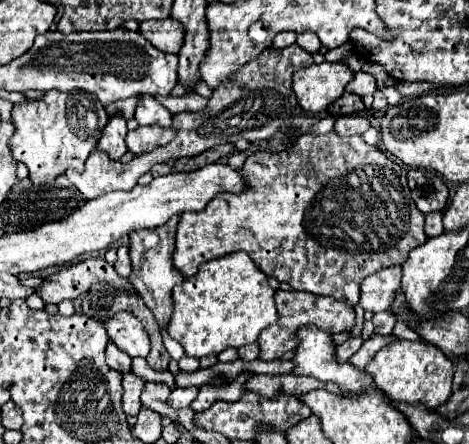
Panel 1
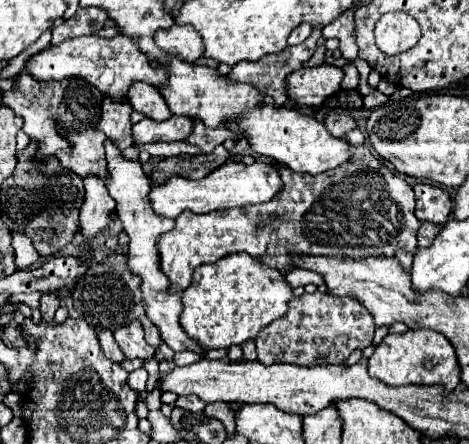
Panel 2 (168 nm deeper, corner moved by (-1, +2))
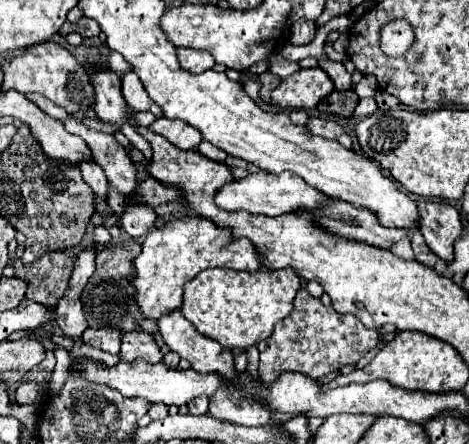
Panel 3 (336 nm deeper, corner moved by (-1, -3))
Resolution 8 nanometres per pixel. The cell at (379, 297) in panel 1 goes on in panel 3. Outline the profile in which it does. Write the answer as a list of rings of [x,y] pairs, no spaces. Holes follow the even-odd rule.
[[[406,237],[404,241],[398,241],[396,245],[392,245],[390,251],[394,255],[402,257],[402,259],[414,259],[414,253],[412,253],[412,247],[410,247],[410,237]]]

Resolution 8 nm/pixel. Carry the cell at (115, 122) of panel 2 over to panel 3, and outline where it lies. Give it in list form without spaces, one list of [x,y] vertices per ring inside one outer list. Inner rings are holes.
[[[100,69],[100,73],[90,75],[94,87],[94,111],[104,123],[122,125],[126,123],[128,105],[120,91],[120,77],[116,73],[108,73],[108,69]]]

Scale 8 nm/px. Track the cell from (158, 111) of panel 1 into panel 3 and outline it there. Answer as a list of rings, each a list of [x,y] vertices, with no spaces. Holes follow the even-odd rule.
[[[134,71],[122,77],[122,95],[132,111],[150,111],[156,117],[162,117],[162,109],[148,97],[142,81]]]

